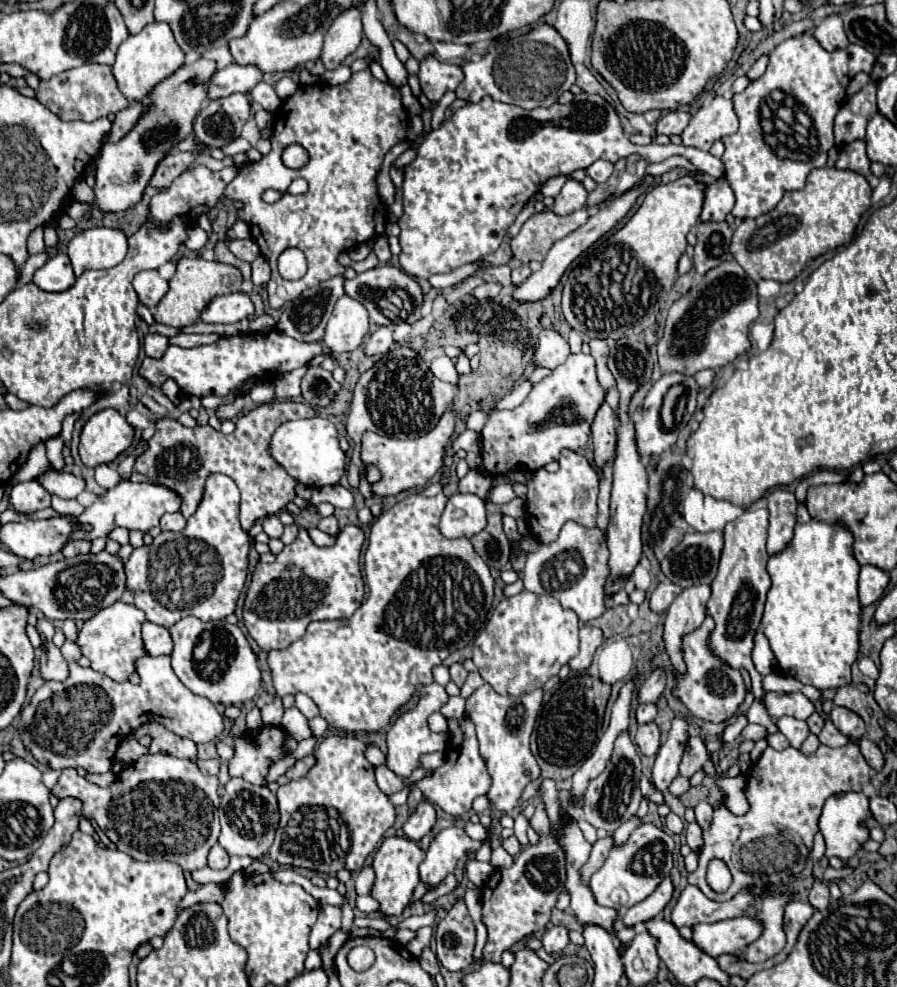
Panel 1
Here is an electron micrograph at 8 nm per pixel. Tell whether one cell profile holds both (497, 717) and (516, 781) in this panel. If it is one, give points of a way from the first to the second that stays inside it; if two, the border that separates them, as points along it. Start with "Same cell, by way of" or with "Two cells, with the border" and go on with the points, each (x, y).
Same cell, by way of (505, 749)

